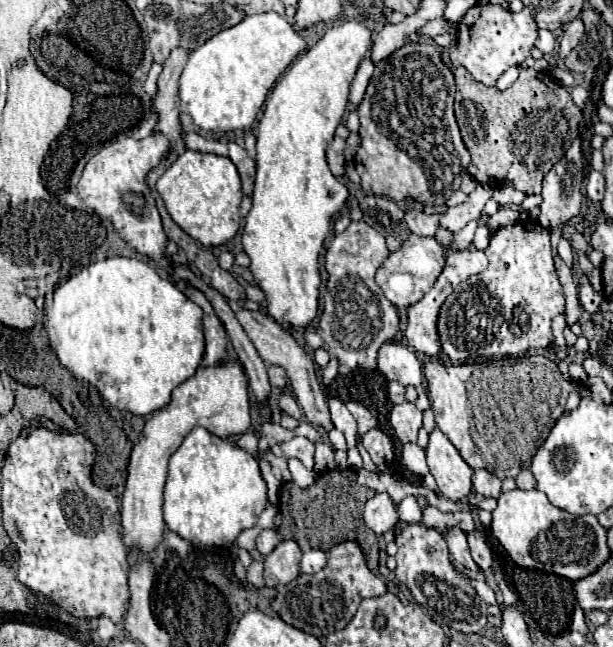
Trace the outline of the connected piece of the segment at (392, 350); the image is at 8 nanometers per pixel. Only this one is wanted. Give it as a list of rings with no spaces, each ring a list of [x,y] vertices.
[[[387,341],[379,349],[377,357],[377,369],[391,381],[399,381],[401,385],[413,385],[419,393],[415,405],[419,409],[429,407],[427,393],[423,389],[423,367],[415,355],[415,351],[409,345],[397,343],[397,341]]]

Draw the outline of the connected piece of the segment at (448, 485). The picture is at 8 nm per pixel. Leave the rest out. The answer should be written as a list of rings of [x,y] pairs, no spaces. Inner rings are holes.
[[[435,427],[429,435],[427,465],[439,491],[451,501],[461,501],[471,493],[473,469],[463,461],[455,445]]]

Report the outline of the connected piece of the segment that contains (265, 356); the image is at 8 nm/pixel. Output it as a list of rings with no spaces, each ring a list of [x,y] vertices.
[[[241,309],[237,311],[237,319],[241,323],[241,327],[245,329],[247,337],[251,339],[251,343],[255,345],[257,353],[261,355],[261,359],[267,363],[267,365],[281,365],[289,375],[289,383],[291,383],[291,391],[297,399],[297,405],[303,409],[307,421],[315,427],[321,427],[325,431],[331,431],[333,429],[333,421],[331,421],[331,415],[329,415],[329,407],[327,407],[327,401],[325,401],[325,395],[321,391],[321,385],[315,377],[315,363],[311,359],[311,355],[295,341],[295,337],[283,329],[275,319],[271,319],[265,311],[249,311],[249,309]]]

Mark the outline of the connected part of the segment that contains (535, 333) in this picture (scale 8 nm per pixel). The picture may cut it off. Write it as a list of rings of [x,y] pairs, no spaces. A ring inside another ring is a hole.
[[[515,223],[499,229],[489,247],[485,249],[489,267],[483,273],[477,273],[463,281],[443,303],[437,329],[441,335],[443,353],[453,359],[465,363],[471,359],[505,359],[505,357],[525,357],[529,351],[545,349],[553,343],[551,321],[565,309],[565,295],[559,283],[559,277],[553,267],[553,253],[549,231],[537,223]]]

